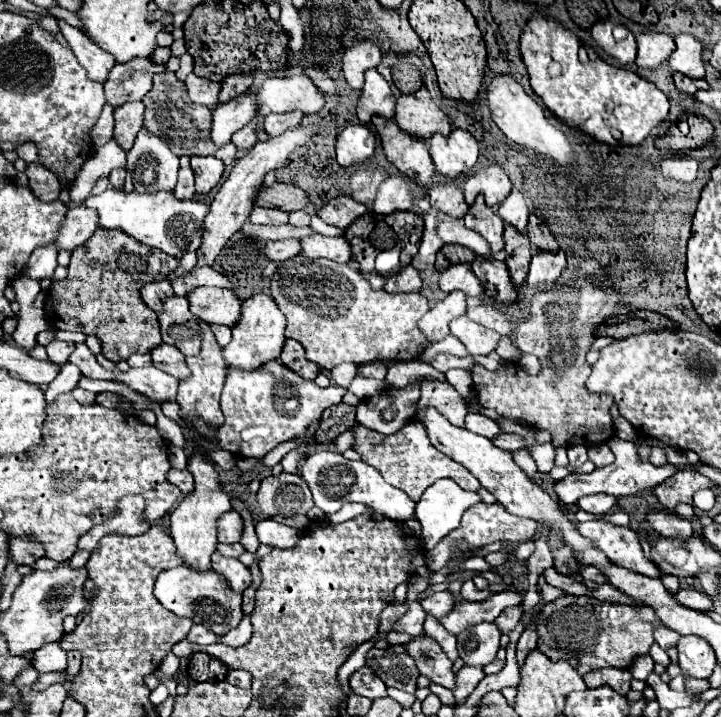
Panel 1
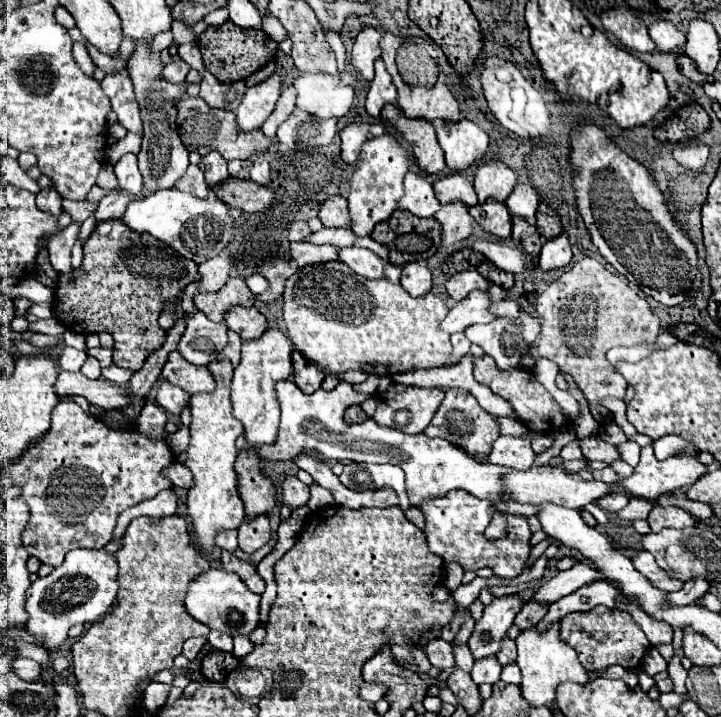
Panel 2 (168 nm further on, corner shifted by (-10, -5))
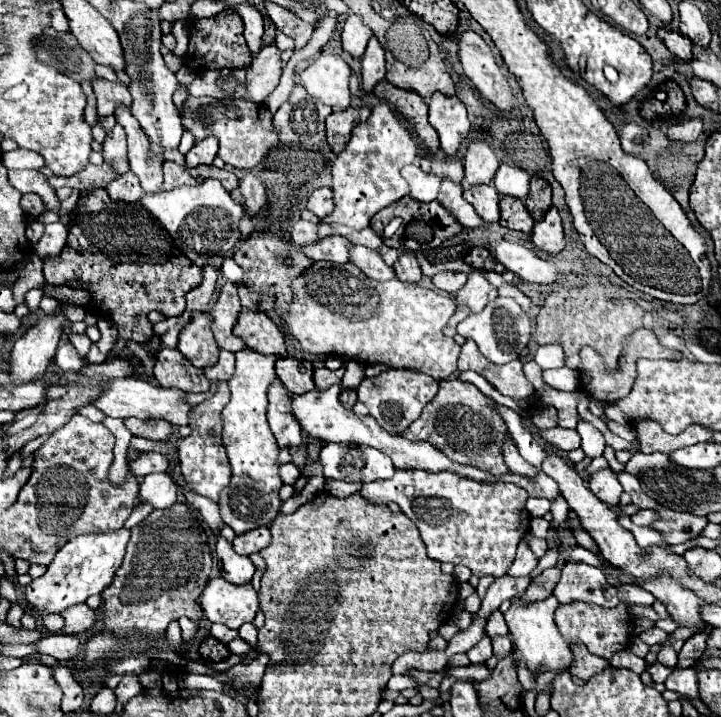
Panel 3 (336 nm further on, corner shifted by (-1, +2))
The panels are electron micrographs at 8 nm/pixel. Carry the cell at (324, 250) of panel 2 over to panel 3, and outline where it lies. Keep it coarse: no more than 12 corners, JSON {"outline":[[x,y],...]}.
{"outline":[[327,236],[301,246],[311,260],[349,262],[349,240]]}

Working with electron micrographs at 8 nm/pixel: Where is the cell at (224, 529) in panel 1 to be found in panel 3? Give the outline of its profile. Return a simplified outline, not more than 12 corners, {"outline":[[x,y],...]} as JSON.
{"outline":[[253,528],[237,534],[233,548],[249,556],[265,548],[271,540],[269,528]]}

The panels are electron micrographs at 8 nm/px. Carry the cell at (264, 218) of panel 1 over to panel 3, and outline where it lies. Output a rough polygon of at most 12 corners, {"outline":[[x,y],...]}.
{"outline":[[299,220],[291,228],[297,246],[317,242],[317,226]]}

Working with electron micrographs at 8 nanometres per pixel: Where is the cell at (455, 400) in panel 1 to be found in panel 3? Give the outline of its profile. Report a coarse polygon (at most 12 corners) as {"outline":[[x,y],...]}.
{"outline":[[447,378],[405,434],[503,474],[505,422]]}

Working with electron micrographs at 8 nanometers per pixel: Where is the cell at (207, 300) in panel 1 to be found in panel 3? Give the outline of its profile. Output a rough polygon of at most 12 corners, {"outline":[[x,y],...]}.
{"outline":[[239,312],[233,334],[261,354],[287,356],[283,334],[263,312]]}

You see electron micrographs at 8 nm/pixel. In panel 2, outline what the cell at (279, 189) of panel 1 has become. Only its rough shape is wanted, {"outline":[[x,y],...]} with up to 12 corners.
{"outline":[[228,177],[212,191],[248,213],[268,209],[274,193]]}

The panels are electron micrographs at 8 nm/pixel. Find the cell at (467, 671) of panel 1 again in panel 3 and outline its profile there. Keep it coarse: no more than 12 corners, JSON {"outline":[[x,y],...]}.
{"outline":[[481,638],[467,652],[471,664],[485,664],[491,652],[491,640]]}

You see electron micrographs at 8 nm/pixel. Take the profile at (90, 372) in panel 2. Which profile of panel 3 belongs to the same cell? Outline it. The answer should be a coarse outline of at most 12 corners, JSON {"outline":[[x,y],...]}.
{"outline":[[71,334],[69,342],[77,348],[79,356],[87,360],[93,346],[85,334]]}

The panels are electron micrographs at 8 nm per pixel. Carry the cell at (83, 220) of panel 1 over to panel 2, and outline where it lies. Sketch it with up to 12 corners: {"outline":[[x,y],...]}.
{"outline":[[124,189],[110,191],[100,199],[96,221],[122,217],[128,201],[144,193],[132,195]]}

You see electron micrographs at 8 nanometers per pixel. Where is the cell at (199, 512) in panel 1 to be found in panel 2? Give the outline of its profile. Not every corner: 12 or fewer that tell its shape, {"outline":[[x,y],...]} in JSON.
{"outline":[[230,361],[208,365],[212,393],[190,397],[188,513],[214,557],[218,529],[238,529]]}

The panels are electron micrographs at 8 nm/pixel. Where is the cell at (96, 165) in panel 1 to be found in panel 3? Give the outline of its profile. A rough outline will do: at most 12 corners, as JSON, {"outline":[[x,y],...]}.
{"outline":[[47,224],[35,254],[55,258],[67,242],[63,224]]}

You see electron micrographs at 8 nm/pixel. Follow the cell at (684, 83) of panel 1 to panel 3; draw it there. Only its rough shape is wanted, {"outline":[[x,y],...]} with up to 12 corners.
{"outline":[[661,28],[657,36],[673,56],[691,62],[693,46],[679,32]]}

